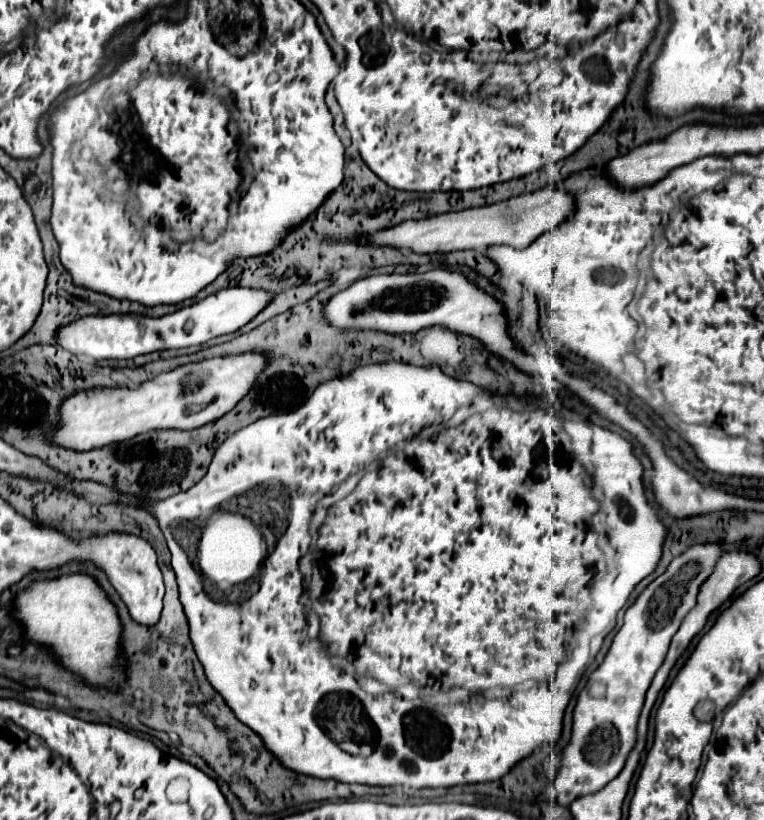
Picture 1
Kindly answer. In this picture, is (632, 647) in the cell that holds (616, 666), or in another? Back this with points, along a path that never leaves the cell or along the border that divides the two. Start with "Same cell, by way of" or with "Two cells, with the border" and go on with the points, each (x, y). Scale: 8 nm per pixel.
Same cell, by way of (626, 657)

